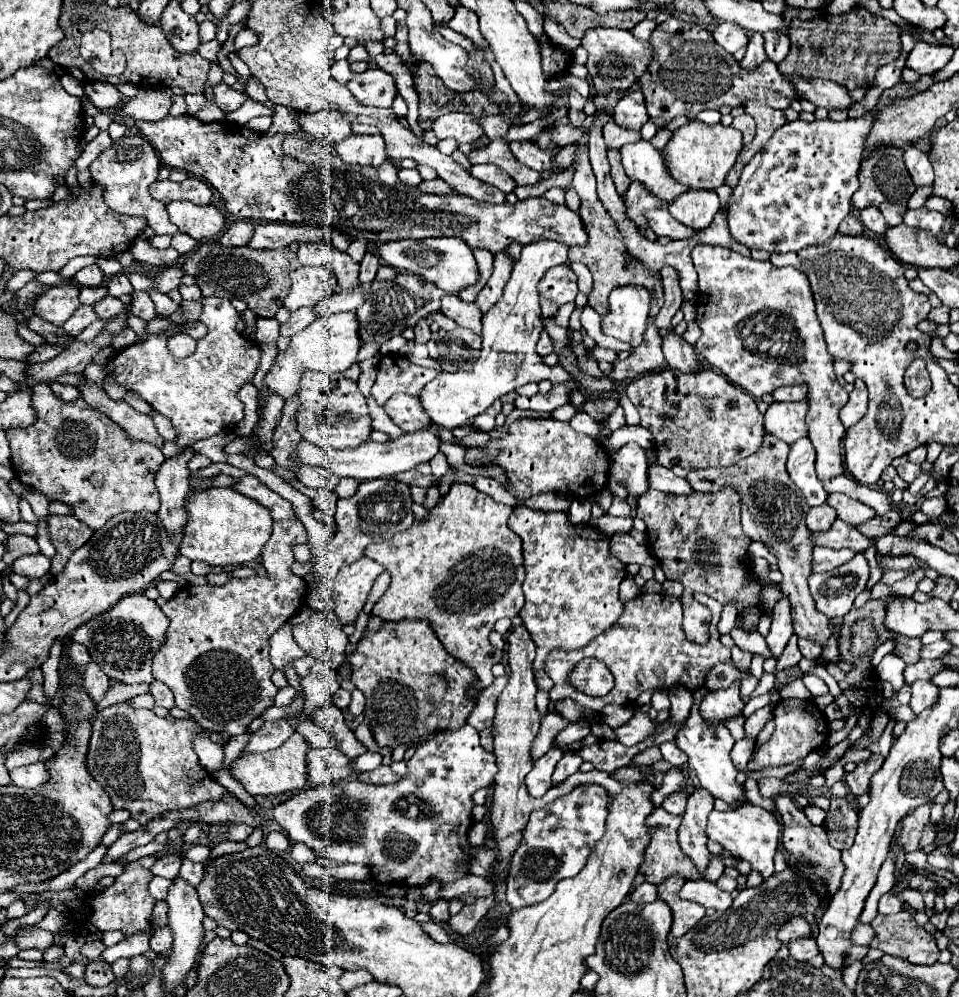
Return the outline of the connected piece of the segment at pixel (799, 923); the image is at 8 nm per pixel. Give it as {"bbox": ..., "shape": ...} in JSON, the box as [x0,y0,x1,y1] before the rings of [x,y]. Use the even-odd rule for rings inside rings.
{"bbox":[779,917,813,945],"shape":[[[793,917],[779,929],[779,941],[783,941],[787,945],[789,941],[795,941],[801,937],[811,937],[811,933],[813,933],[813,929],[811,929],[809,921],[805,921],[803,917]]]}

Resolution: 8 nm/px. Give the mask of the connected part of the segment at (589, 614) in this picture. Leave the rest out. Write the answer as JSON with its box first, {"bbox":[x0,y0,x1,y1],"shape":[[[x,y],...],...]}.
{"bbox":[509,507,625,689],"shape":[[[517,507],[509,527],[523,539],[525,557],[525,605],[519,613],[523,625],[537,645],[533,663],[537,687],[551,689],[553,681],[545,671],[545,659],[553,649],[575,651],[613,627],[623,613],[619,585],[625,579],[625,565],[609,553],[609,539],[591,525],[571,525],[567,513],[541,513]]]}

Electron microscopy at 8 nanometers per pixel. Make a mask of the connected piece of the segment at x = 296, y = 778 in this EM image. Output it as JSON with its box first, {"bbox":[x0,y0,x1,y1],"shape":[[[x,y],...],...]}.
{"bbox":[227,733,309,795],"shape":[[[293,733],[281,747],[265,753],[243,753],[235,761],[229,763],[227,771],[245,787],[249,795],[279,795],[287,791],[301,791],[307,785],[307,765],[305,765],[305,753],[309,745],[299,735]]]}

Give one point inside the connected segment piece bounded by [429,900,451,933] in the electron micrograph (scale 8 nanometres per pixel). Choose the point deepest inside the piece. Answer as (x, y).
(437, 912)

